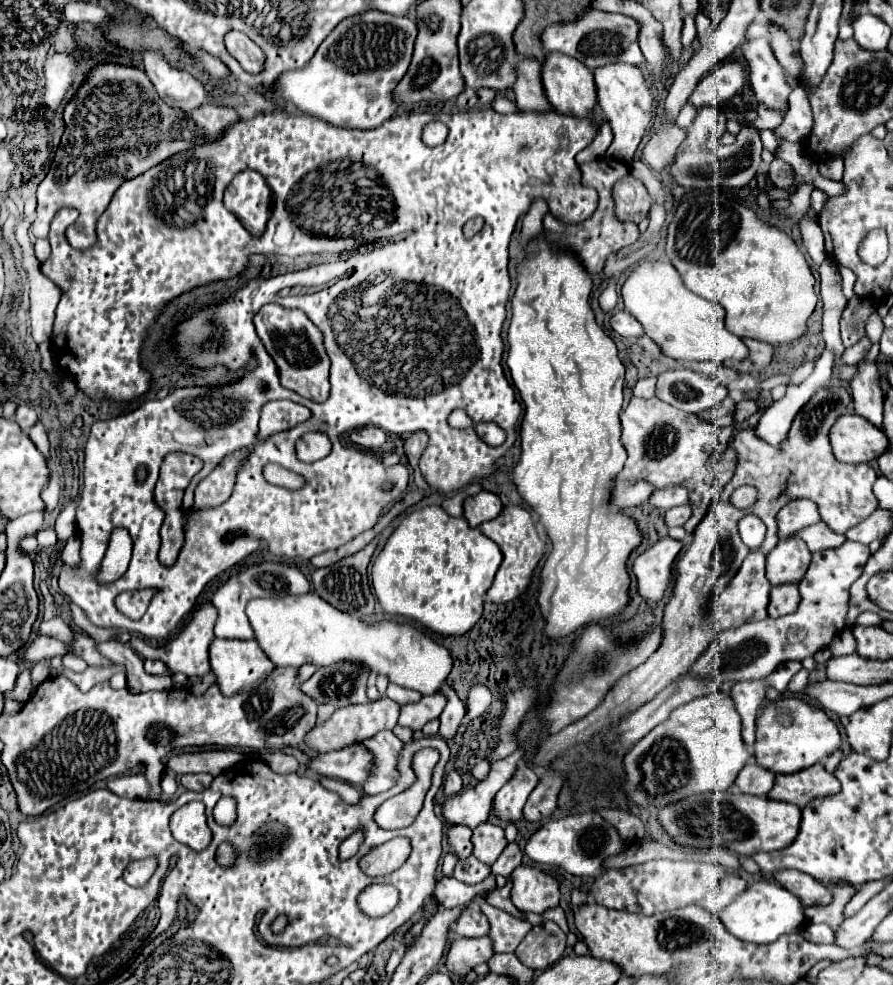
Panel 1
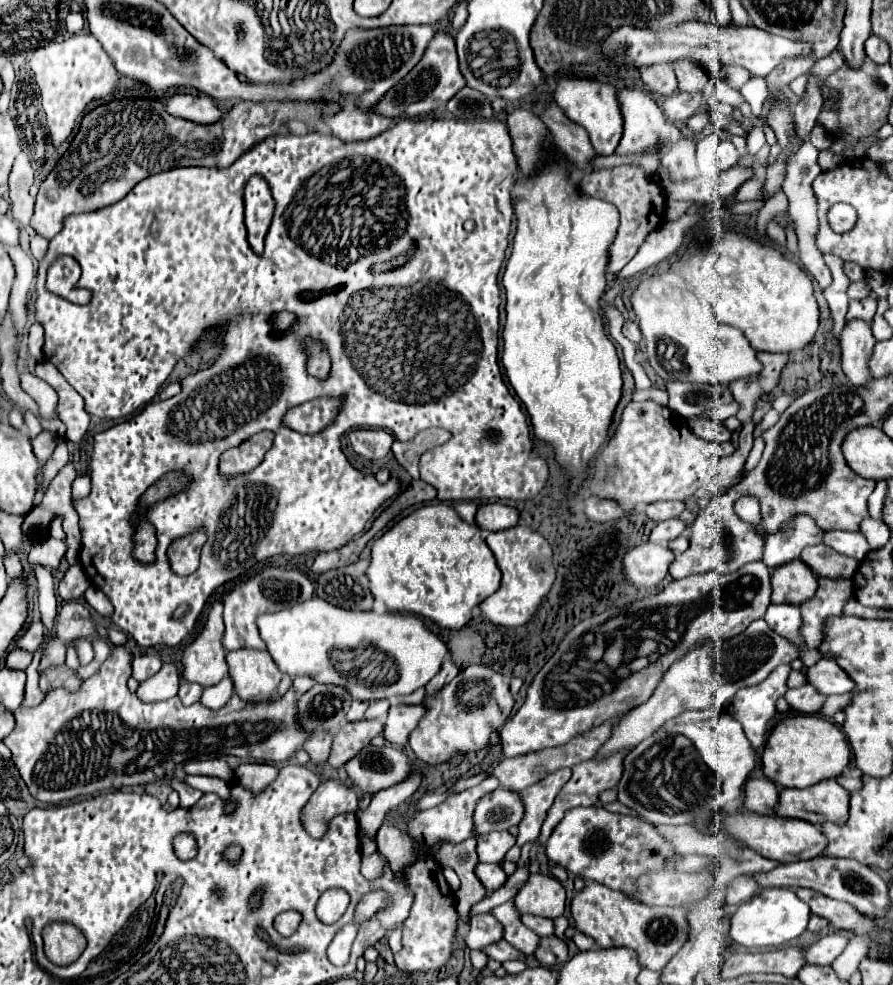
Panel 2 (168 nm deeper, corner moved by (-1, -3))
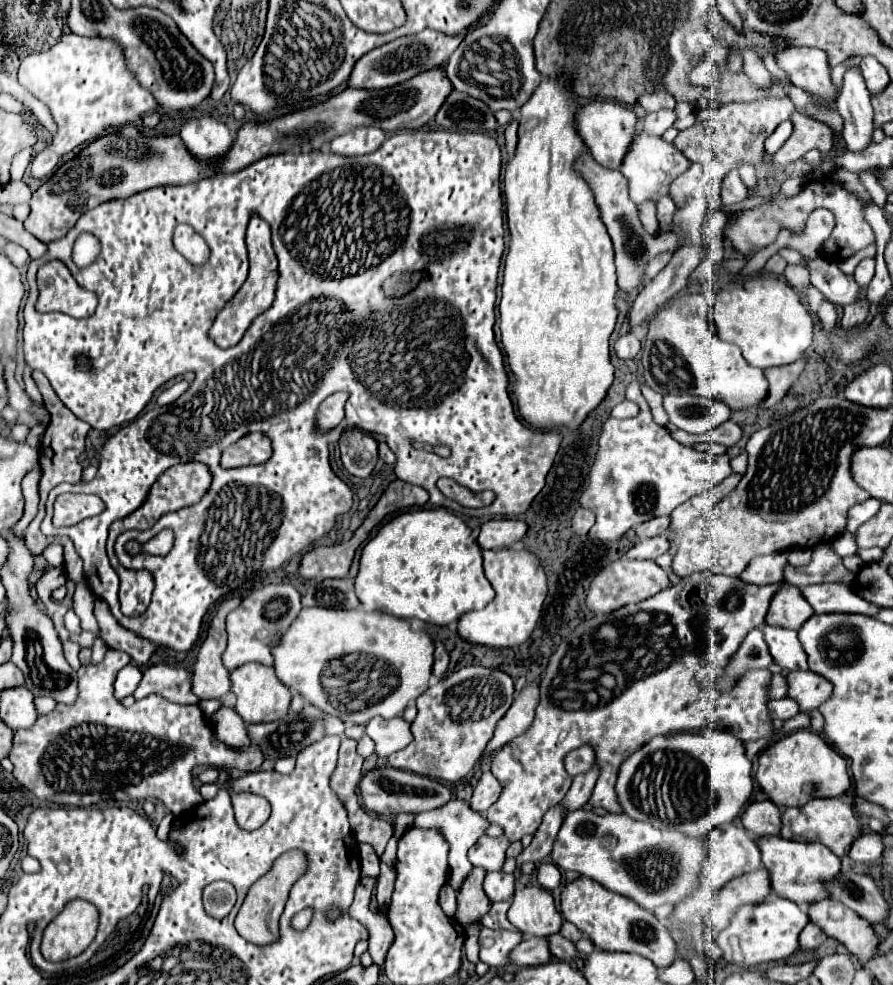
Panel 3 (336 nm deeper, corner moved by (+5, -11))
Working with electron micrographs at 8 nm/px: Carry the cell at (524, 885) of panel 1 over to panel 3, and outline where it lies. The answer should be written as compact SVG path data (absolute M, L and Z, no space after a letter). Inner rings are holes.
M542 886L518 888L508 910L508 920L520 932L530 936L556 934L562 926L562 916L556 910L556 902Z

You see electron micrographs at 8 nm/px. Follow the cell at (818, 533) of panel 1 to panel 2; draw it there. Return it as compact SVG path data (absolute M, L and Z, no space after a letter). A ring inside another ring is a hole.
M818 544L818 546L808 546L804 548L800 560L816 574L822 578L832 578L832 580L850 580L858 568L858 562L848 558L848 556L840 556L838 552L834 552L832 548Z

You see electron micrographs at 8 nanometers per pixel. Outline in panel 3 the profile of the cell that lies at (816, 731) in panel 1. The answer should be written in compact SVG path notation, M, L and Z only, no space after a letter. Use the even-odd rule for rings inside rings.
M798 730L770 744L758 758L756 782L776 806L802 806L812 798L834 798L850 788L848 764L812 730Z

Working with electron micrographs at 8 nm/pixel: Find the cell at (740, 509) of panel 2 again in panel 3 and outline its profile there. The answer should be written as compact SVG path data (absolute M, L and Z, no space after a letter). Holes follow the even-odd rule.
M788 550L772 552L770 556L756 556L740 574L750 584L780 584L782 570L788 566Z

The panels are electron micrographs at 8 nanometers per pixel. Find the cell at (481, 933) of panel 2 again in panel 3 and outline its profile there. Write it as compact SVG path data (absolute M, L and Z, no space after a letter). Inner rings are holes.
M480 930L480 960L488 966L502 968L508 964L510 948L522 942L520 932L508 932L508 930Z

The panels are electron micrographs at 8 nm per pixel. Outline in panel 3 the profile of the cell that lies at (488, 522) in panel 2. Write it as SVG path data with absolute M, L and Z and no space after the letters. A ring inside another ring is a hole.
M494 518L480 526L478 544L486 548L508 548L526 534L528 526L524 520L512 518Z

